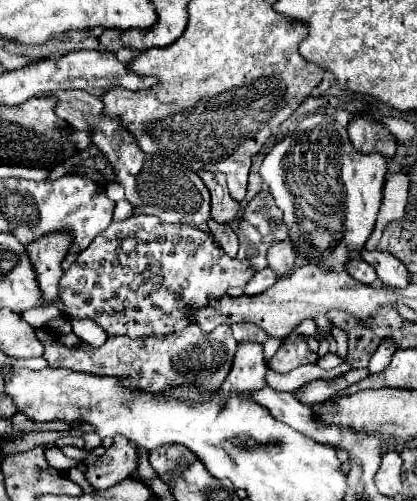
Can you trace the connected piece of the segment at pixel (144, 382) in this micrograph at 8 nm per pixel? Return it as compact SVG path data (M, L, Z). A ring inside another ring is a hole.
M192 324L184 330L164 336L108 336L108 340L98 348L86 342L66 346L56 340L54 332L48 328L36 328L36 336L44 344L42 358L50 368L68 368L96 376L114 376L126 388L140 392L160 392L160 388L172 388L172 384L208 384L208 388L220 388L232 368L232 356L238 344L232 336L230 326L220 326L204 336L198 328L192 328Z

